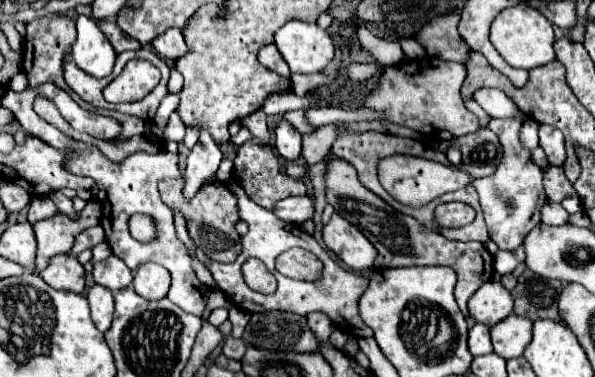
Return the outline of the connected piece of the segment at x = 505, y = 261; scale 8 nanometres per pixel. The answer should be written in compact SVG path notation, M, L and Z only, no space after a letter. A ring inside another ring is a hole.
M518 247L512 255L506 255L504 251L498 250L497 255L494 255L494 268L497 273L504 275L511 273L524 260L523 247Z

